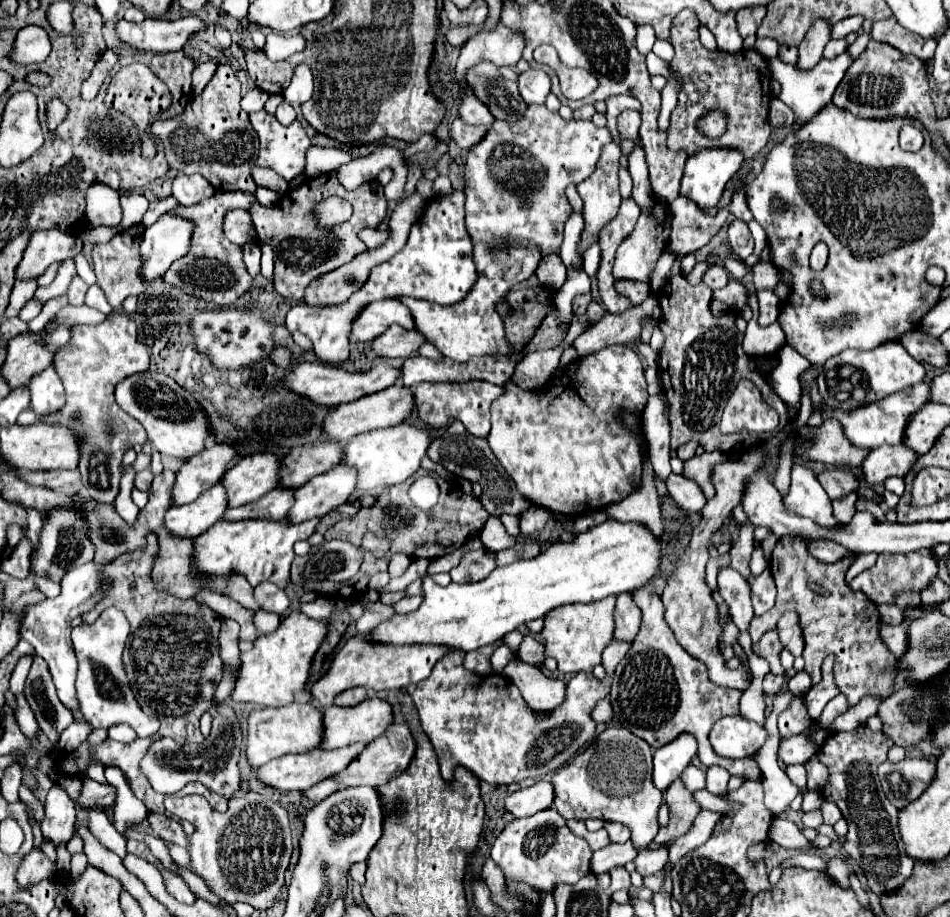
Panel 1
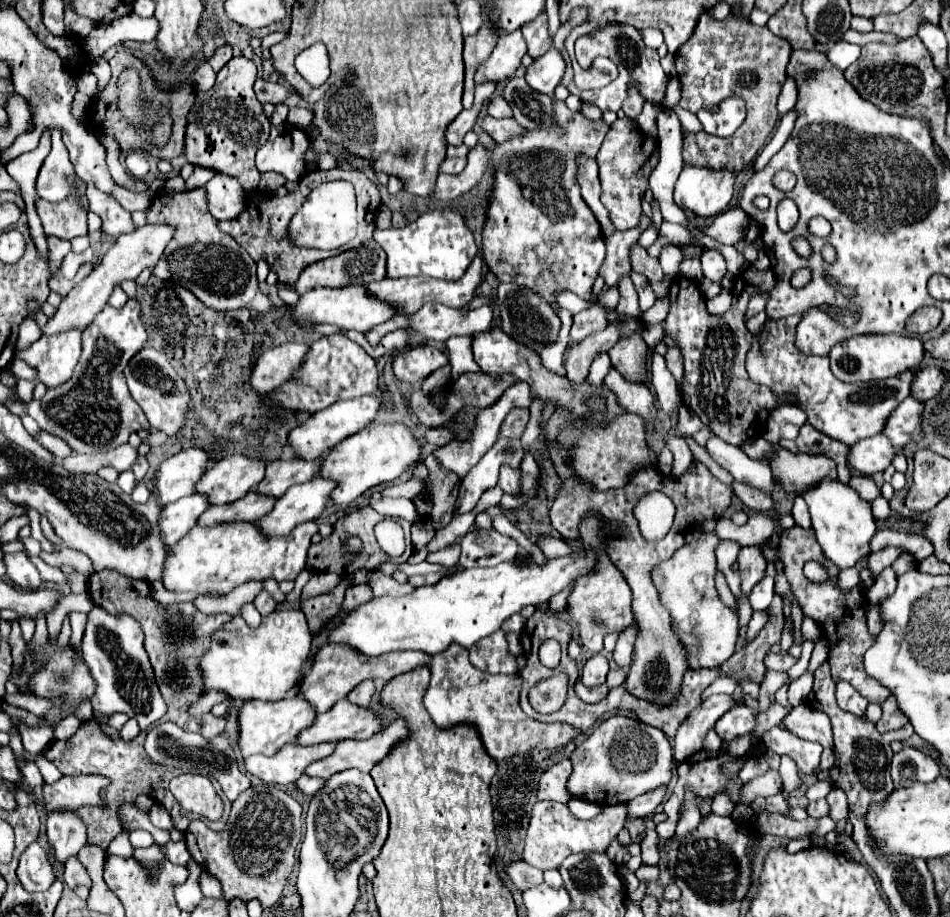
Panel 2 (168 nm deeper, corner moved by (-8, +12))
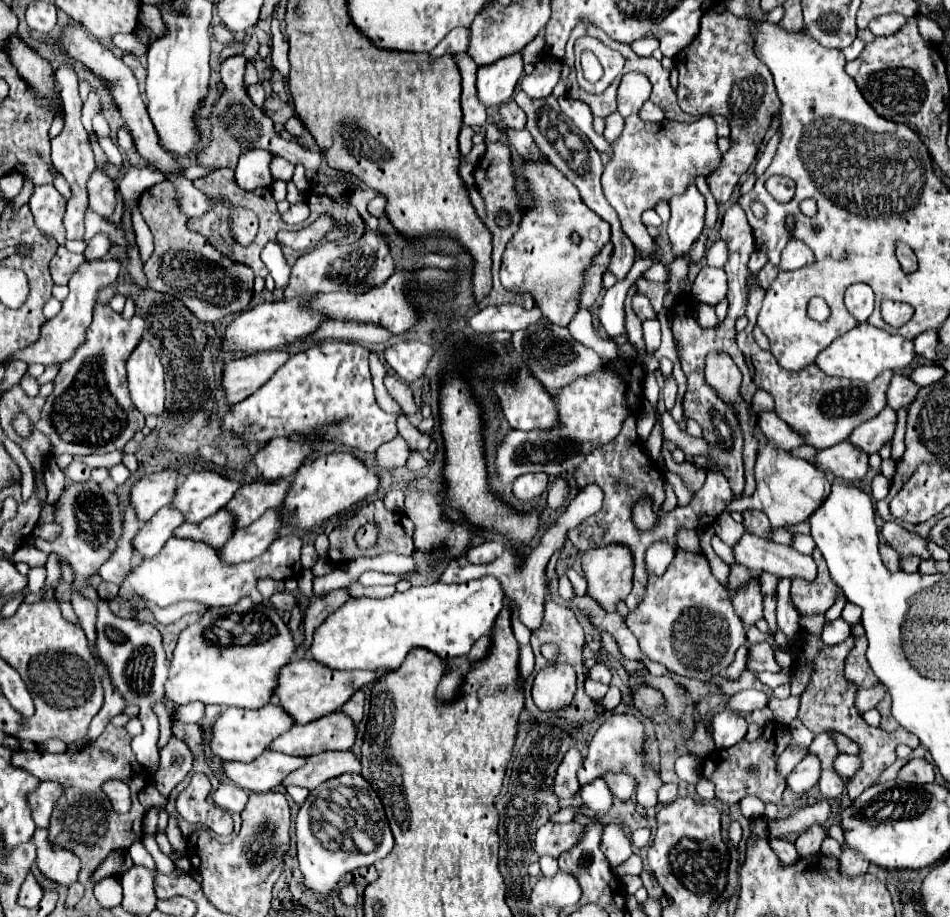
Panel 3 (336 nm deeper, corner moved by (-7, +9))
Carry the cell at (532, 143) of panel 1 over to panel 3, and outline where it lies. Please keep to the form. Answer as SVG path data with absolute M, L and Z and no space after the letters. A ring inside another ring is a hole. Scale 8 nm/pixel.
M526 162L522 178L526 180L534 202L528 206L520 230L506 244L500 282L514 292L532 292L536 306L540 306L552 324L568 326L578 312L582 272L610 240L610 226L580 200L576 186L564 178L554 164ZM572 232L580 234L580 242L570 240Z

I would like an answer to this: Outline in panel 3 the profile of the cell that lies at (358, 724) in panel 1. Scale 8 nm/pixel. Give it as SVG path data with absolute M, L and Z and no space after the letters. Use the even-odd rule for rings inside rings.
M338 710L302 726L294 724L288 732L278 736L268 750L306 758L326 750L350 750L354 744L352 740L356 740L356 726L344 712Z

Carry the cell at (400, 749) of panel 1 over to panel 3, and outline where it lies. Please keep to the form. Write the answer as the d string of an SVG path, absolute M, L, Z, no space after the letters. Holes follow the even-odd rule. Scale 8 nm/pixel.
M348 750L348 752L324 752L324 754L314 754L306 758L306 766L300 770L294 770L284 778L284 788L294 784L294 786L304 786L308 790L314 790L322 782L340 776L344 772L360 772L360 762L358 758Z

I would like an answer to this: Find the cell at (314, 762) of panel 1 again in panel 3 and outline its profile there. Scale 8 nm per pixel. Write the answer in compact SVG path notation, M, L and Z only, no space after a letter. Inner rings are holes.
M270 750L252 762L224 762L222 772L230 782L248 792L270 792L280 788L282 780L300 766L304 766L304 758Z

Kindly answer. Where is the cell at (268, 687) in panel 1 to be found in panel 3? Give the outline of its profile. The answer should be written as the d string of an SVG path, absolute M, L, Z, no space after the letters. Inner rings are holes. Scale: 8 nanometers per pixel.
M250 604L244 614L236 610L230 612L230 606L208 608L196 624L180 632L168 666L166 698L176 706L188 702L218 704L226 708L236 706L244 710L266 706L276 688L278 670L288 664L294 650L296 642L292 640L286 622L268 604ZM206 638L216 644L208 644Z

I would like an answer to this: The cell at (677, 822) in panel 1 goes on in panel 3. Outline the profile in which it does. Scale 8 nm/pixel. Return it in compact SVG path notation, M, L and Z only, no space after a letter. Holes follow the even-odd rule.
M764 736L756 738L756 742L742 740L728 750L716 750L704 760L704 776L716 784L716 798L724 804L736 804L744 796L758 796L764 803L778 804L782 800L786 788L786 780L776 772L776 740L766 740ZM750 766L756 768L756 774L750 776Z

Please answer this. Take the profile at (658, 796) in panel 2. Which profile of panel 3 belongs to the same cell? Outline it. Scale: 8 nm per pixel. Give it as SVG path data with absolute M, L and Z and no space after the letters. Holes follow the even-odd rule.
M664 784L664 786L660 786L658 802L666 804L666 802L672 802L676 798L678 798L678 784Z

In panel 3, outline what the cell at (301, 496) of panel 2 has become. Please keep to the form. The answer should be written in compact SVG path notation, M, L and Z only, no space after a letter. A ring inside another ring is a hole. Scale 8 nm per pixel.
M268 510L254 524L234 530L230 540L220 548L220 560L232 566L264 554L264 550L268 550L268 546L278 538L280 528L282 528L280 514L276 510Z

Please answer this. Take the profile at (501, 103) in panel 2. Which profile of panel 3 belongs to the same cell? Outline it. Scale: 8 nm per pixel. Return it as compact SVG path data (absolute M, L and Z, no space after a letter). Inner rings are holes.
M510 100L508 104L504 104L504 106L500 108L500 114L502 114L502 122L504 122L508 128L514 128L514 130L524 128L526 114L524 114L524 110L520 110L520 106L516 106L514 100Z

